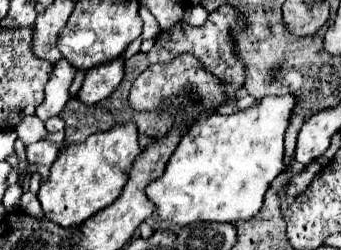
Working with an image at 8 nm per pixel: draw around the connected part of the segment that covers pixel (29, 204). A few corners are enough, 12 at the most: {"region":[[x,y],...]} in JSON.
{"region":[[26,191],[20,210],[35,218],[45,217],[36,194]]}

